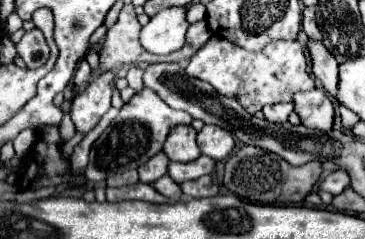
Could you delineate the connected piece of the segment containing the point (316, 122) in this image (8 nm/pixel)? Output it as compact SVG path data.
M322 89L298 91L294 95L294 111L308 129L330 131L334 125L334 103Z

